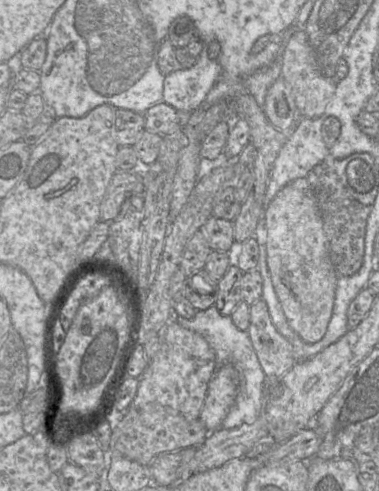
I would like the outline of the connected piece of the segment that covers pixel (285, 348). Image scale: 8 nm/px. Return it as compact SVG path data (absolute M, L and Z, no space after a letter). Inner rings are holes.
M259 299L250 305L249 315L250 324L246 331L249 335L261 369L263 370L267 379L278 379L289 371L296 363L292 345L278 332L274 326L264 300Z

